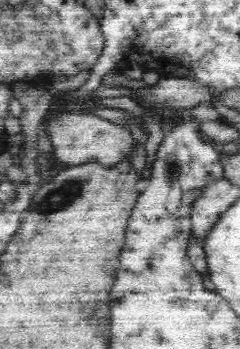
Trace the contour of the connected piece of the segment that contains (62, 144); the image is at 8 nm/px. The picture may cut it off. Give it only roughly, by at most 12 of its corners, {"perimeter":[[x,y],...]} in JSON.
{"perimeter":[[93,114],[51,115],[42,136],[62,164],[120,164],[126,128]]}

